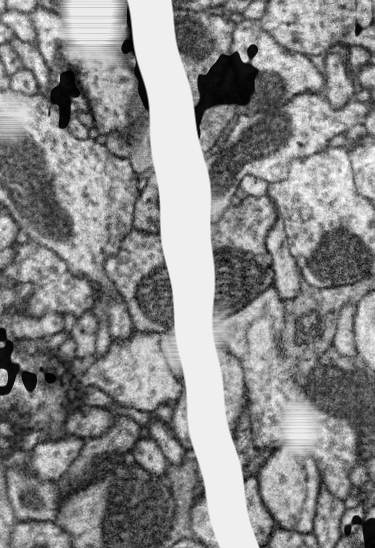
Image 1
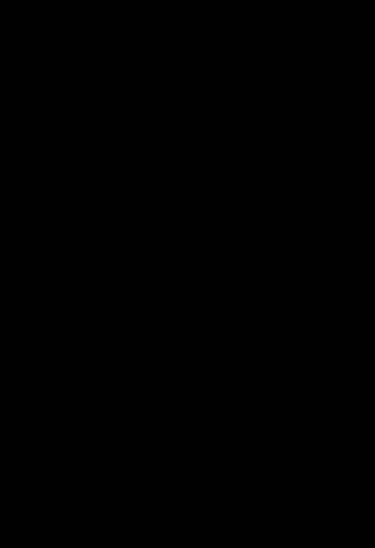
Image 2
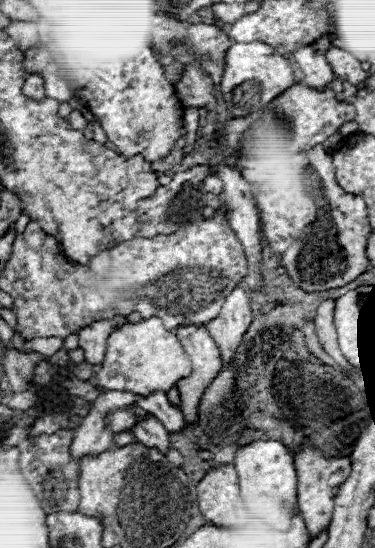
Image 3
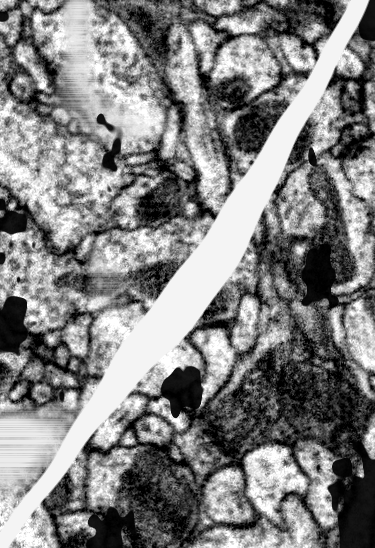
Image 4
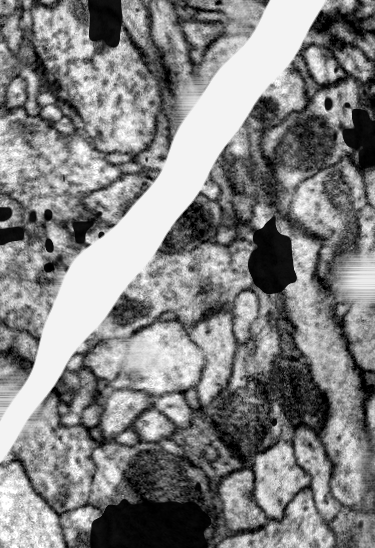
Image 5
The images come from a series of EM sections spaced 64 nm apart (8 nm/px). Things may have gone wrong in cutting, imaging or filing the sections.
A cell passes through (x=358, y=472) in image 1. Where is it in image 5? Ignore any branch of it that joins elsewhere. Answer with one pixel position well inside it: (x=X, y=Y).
(x=306, y=447)

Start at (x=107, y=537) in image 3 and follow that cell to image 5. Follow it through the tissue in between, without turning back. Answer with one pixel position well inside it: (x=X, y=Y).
(x=149, y=494)

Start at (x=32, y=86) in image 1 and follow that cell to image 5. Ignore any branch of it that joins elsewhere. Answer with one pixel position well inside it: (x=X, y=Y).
(x=16, y=99)

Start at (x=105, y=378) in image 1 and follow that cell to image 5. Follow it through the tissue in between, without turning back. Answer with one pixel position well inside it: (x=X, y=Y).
(x=162, y=361)

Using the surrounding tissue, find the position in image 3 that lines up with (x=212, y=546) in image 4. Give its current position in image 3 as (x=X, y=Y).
(x=203, y=541)

